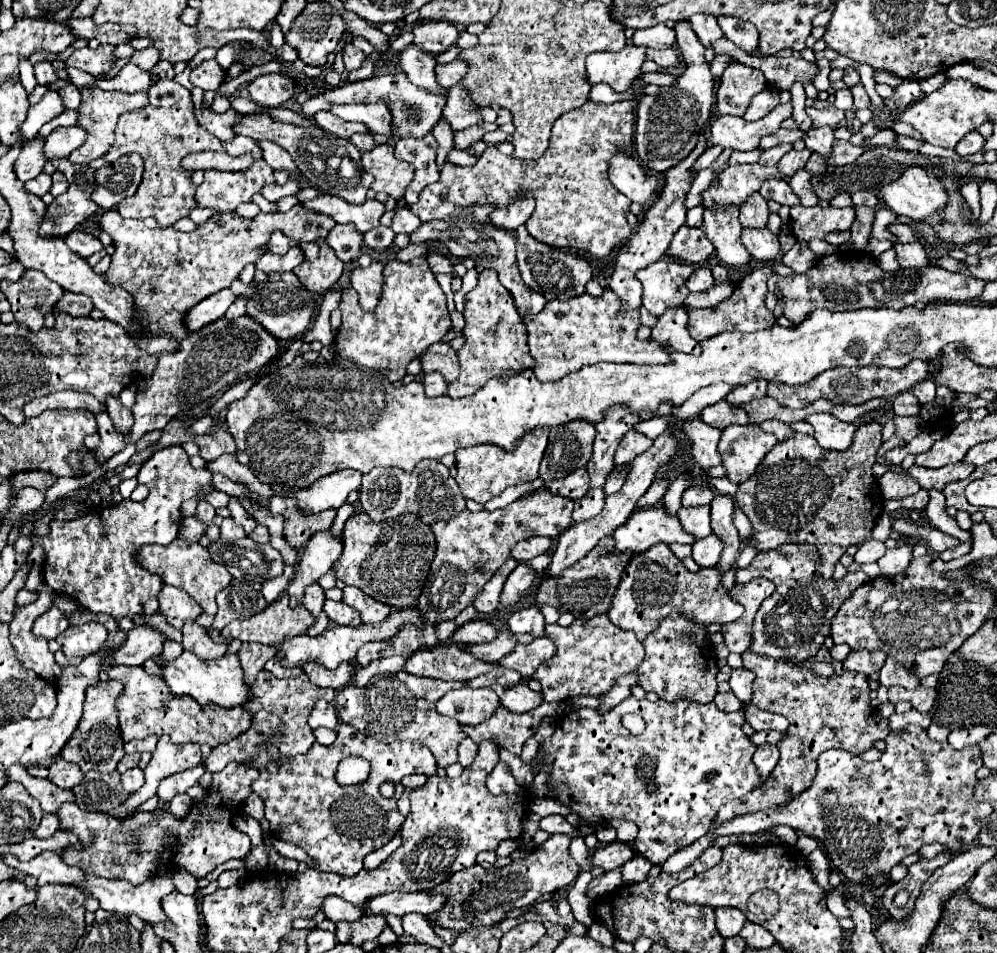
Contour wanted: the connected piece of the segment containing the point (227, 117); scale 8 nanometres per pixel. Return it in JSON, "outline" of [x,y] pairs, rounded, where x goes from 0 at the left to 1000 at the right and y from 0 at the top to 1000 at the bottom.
{"outline":[[[193,92],[193,103],[195,103],[195,115],[197,115],[197,126],[217,145],[221,145],[223,149],[233,149],[237,139],[235,132],[239,130],[239,126],[243,124],[241,118],[237,118],[235,113],[231,113],[225,120],[213,120],[211,115],[201,115],[203,113],[203,94],[199,97],[199,92]]]}

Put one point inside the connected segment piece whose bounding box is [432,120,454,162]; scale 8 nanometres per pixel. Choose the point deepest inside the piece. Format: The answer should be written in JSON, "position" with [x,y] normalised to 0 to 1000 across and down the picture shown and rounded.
{"position":[445,143]}

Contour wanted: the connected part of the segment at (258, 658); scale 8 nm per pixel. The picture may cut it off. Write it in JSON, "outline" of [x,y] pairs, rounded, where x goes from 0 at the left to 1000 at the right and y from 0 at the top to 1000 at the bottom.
{"outline":[[[243,676],[241,684],[239,684],[239,690],[241,690],[241,697],[245,699],[245,705],[249,707],[249,718],[255,718],[257,714],[257,707],[265,701],[265,697],[275,690],[275,686],[279,684],[277,678],[261,678],[261,676]]]}

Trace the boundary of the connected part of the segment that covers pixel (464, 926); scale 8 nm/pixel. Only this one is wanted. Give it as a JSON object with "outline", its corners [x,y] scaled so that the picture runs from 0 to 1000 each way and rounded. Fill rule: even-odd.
{"outline":[[[554,875],[544,888],[534,892],[528,900],[516,902],[512,909],[485,913],[481,907],[475,907],[469,913],[457,915],[449,923],[429,934],[429,938],[447,940],[445,951],[435,959],[431,959],[429,965],[437,972],[443,972],[455,978],[465,978],[475,972],[495,972],[504,967],[512,955],[530,953],[544,938],[562,934],[580,921],[582,909],[572,898],[570,888],[572,888],[572,877]]]}

